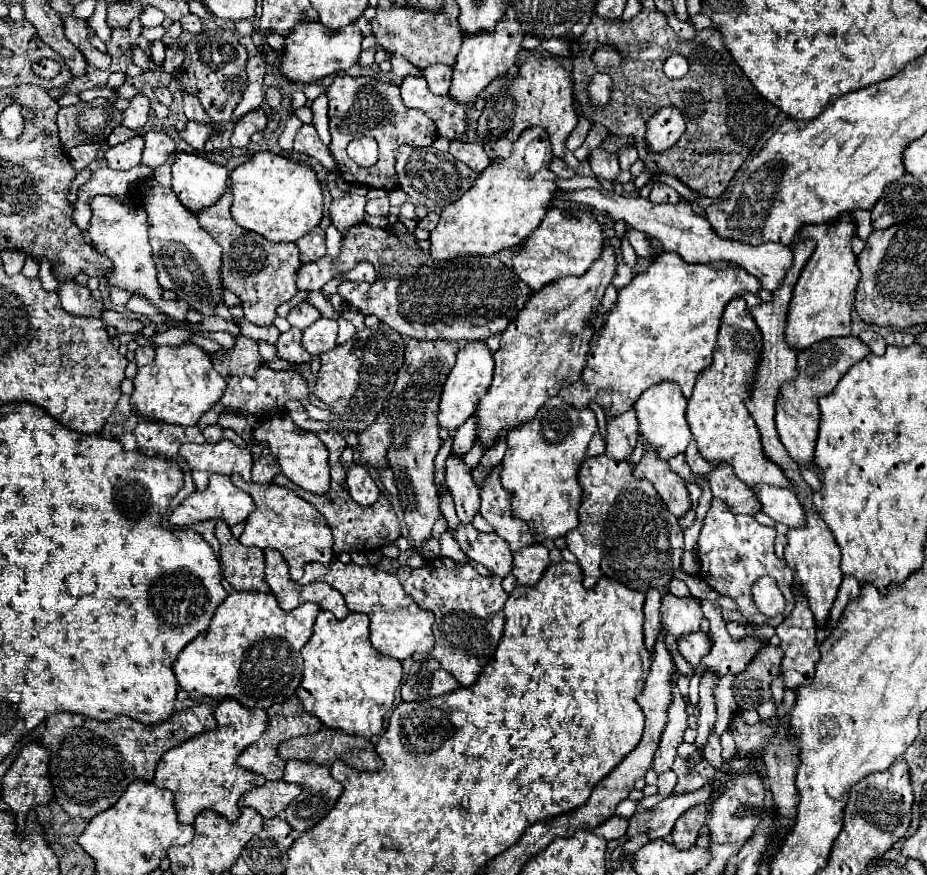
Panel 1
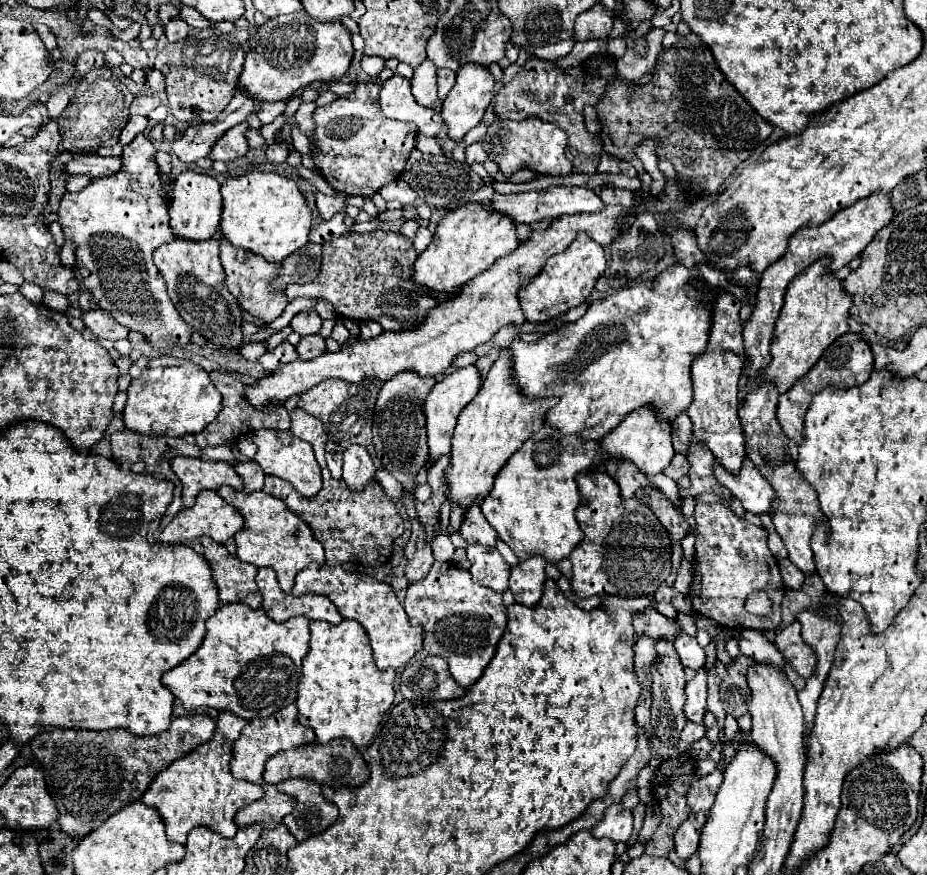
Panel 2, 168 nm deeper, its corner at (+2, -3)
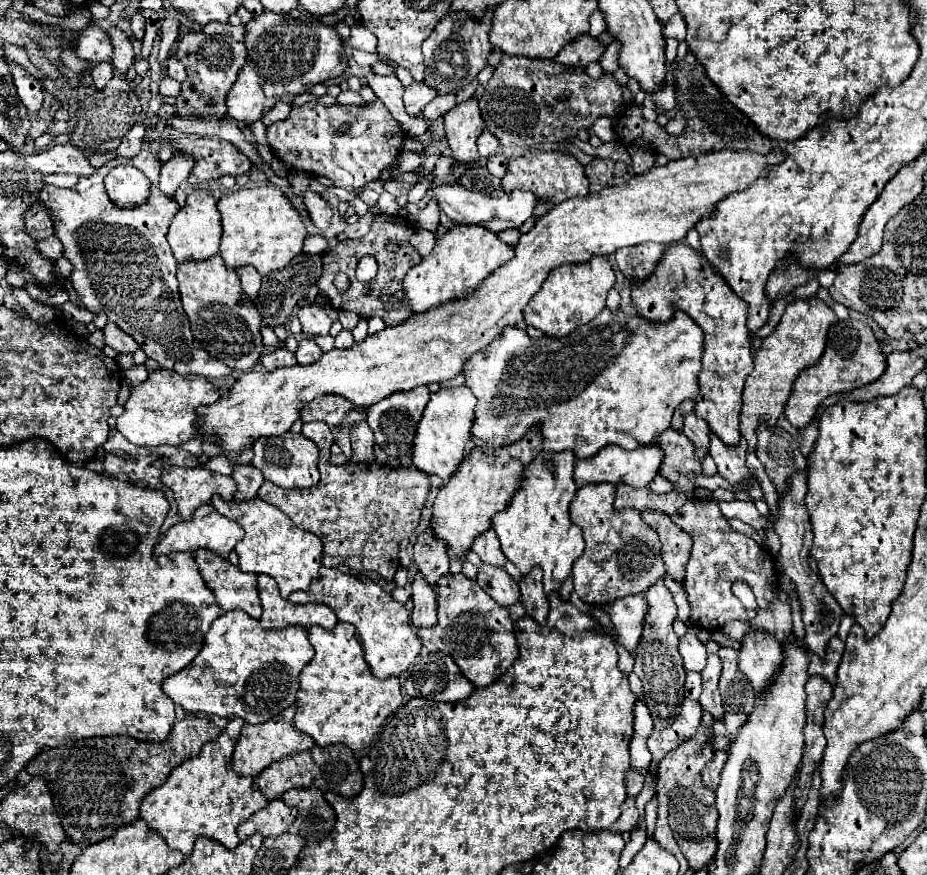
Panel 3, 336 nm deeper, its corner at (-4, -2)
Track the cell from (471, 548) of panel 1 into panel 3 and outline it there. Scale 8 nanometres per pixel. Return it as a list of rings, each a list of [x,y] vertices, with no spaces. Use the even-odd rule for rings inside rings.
[[[483,563],[477,575],[477,583],[501,607],[511,607],[519,601],[519,585],[505,573],[505,569]]]

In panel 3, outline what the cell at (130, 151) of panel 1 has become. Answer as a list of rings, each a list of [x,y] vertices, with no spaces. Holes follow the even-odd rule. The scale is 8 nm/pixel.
[[[73,143],[53,145],[35,155],[23,153],[21,157],[23,157],[27,169],[37,171],[41,175],[59,175],[59,173],[69,175],[71,173],[77,177],[87,177],[87,175],[95,173],[95,169],[89,165],[87,155]]]

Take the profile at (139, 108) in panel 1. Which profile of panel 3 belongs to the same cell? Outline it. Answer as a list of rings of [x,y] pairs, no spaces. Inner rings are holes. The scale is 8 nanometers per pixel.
[[[143,123],[133,125],[133,127],[127,131],[127,135],[123,137],[121,145],[115,149],[115,153],[117,153],[119,157],[135,157],[135,155],[141,151],[143,137],[145,137],[145,125],[143,125]]]

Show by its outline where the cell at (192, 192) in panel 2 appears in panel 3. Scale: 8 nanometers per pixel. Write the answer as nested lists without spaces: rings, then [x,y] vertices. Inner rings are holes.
[[[193,191],[187,197],[187,205],[173,217],[167,241],[171,245],[175,261],[189,263],[189,261],[205,261],[219,253],[219,239],[221,239],[221,225],[219,225],[219,211],[217,199],[207,191]]]

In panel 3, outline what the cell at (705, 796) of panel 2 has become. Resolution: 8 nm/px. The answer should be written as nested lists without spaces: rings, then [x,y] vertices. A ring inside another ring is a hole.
[[[715,751],[713,759],[705,765],[705,769],[701,771],[701,777],[703,777],[703,785],[707,785],[707,789],[717,789],[717,783],[719,783],[719,775],[721,775],[721,769],[725,765],[725,759],[727,759],[727,753],[725,751]]]

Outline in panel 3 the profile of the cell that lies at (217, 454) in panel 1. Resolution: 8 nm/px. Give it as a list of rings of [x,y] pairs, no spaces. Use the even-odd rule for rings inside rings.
[[[201,465],[193,469],[171,467],[161,475],[161,481],[173,491],[183,521],[191,521],[193,511],[209,503],[213,495],[219,495],[223,501],[231,501],[235,493],[235,481],[231,481],[231,477],[213,473]]]

